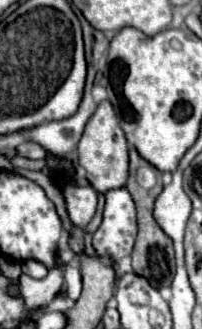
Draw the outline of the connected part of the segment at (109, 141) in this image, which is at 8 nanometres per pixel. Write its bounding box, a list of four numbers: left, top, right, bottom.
[79,101,129,193]

